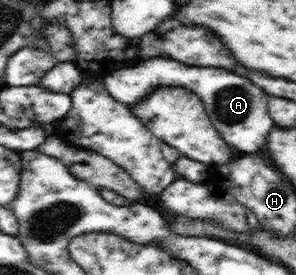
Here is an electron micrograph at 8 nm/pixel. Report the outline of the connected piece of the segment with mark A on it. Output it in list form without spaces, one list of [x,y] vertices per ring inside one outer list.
[[[160,56],[141,60],[133,67],[115,70],[103,77],[103,83],[109,95],[129,109],[153,93],[159,85],[181,86],[195,92],[206,107],[207,115],[211,115],[211,123],[218,129],[219,135],[239,152],[254,152],[260,145],[265,145],[274,125],[267,109],[267,93],[245,77],[225,69],[189,67],[173,58]]]

